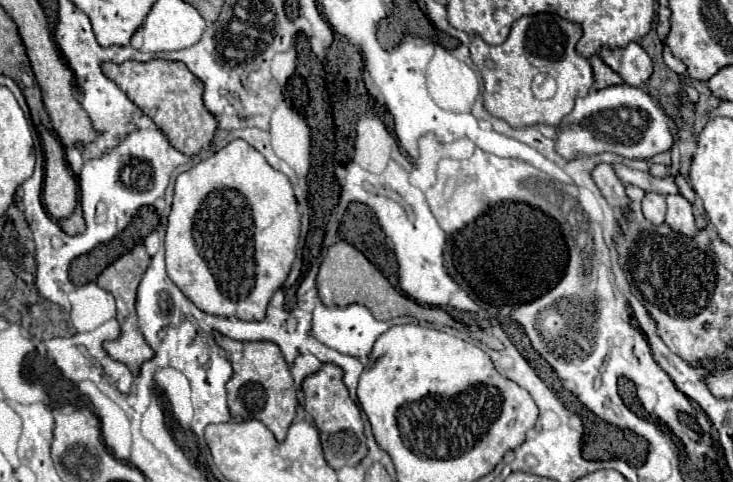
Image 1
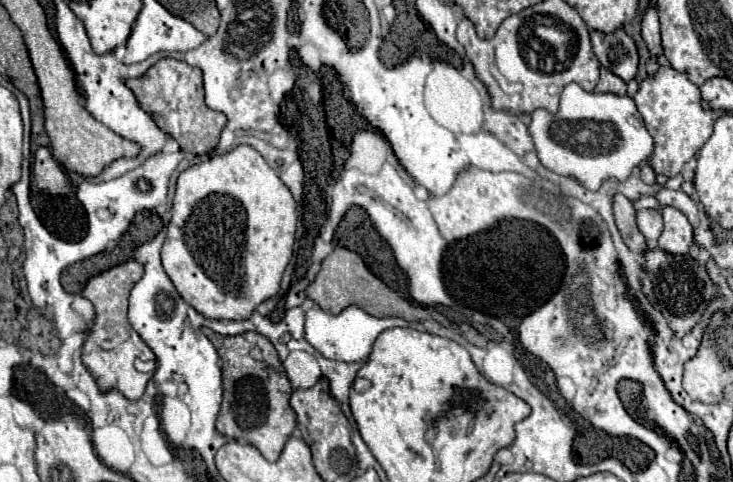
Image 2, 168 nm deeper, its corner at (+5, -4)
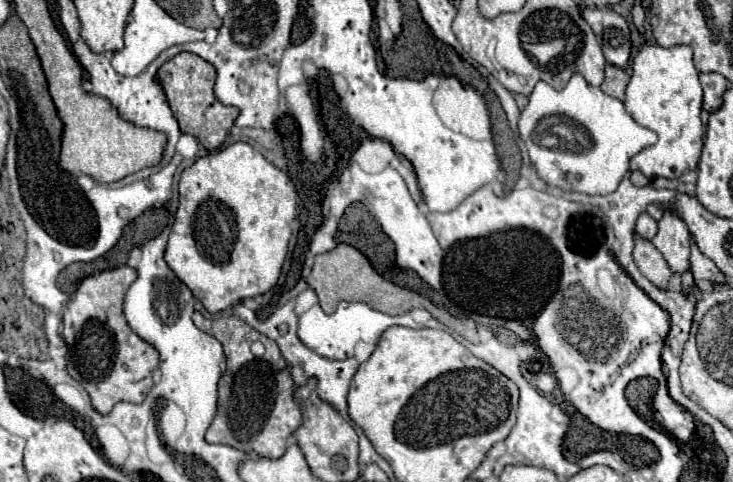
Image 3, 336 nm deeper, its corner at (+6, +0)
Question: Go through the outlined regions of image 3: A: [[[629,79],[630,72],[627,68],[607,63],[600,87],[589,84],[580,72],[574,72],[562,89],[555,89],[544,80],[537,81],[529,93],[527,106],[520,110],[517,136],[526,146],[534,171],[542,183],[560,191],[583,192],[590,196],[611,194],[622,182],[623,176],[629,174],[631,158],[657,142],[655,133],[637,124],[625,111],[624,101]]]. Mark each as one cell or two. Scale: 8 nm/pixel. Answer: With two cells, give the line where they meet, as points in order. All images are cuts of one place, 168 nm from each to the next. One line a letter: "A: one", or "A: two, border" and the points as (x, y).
A: two, border (600, 86), (609, 95), (623, 101)

